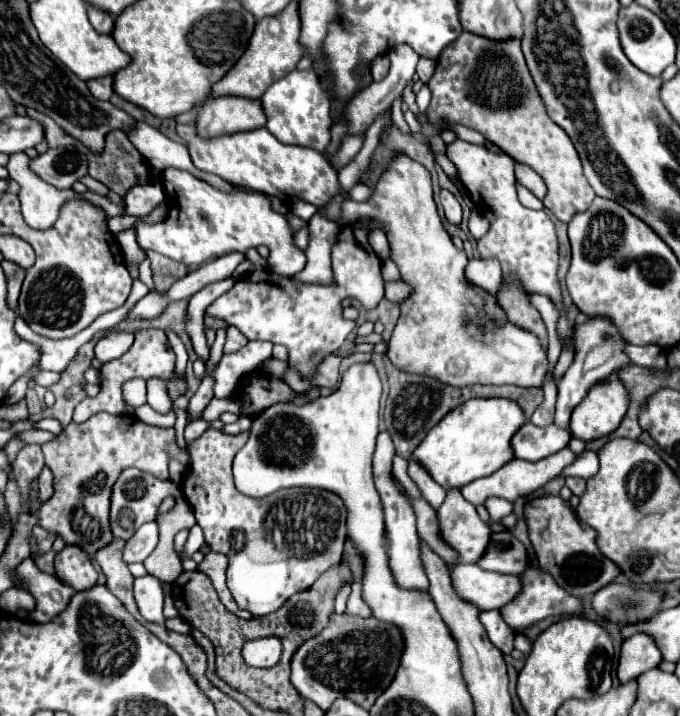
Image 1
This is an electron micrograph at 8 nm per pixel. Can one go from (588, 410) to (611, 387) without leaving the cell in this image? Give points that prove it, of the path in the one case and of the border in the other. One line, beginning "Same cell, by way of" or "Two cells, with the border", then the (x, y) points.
Same cell, by way of (597, 395)

